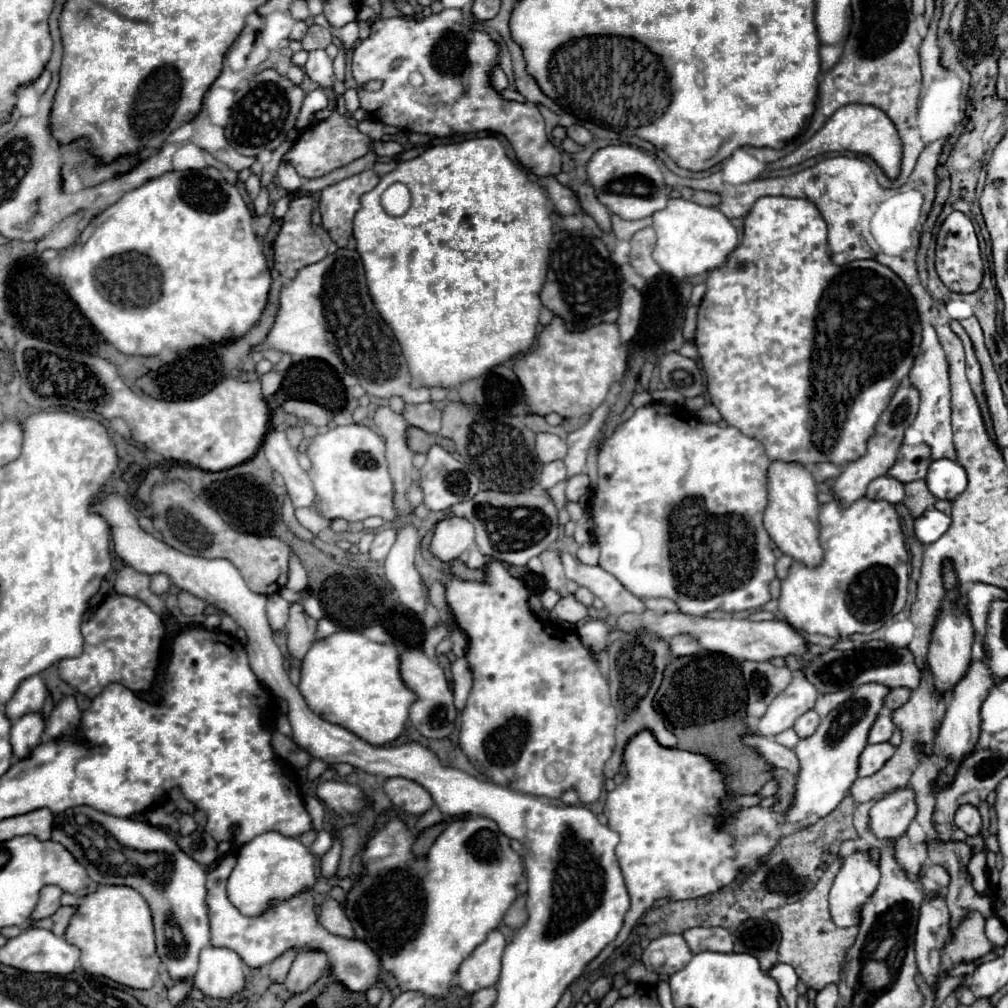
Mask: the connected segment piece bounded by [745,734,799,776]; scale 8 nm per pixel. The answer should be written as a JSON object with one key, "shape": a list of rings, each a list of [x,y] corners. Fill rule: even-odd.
{"shape":[[[747,734],[745,744],[749,744],[749,748],[757,750],[763,758],[767,758],[767,762],[771,762],[775,768],[789,770],[795,776],[799,774],[799,762],[797,762],[797,756],[793,750],[773,742],[771,738],[759,736],[759,734]]]}

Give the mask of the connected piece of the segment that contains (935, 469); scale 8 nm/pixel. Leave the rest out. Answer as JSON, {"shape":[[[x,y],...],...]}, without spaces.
{"shape":[[[933,460],[927,472],[927,484],[935,498],[953,500],[967,488],[967,472],[955,460]]]}

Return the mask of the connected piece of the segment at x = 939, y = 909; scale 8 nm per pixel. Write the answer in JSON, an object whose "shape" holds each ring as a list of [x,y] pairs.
{"shape":[[[937,892],[933,898],[925,898],[917,924],[917,968],[927,986],[937,986],[941,980],[941,952],[949,936],[949,910],[945,894]]]}

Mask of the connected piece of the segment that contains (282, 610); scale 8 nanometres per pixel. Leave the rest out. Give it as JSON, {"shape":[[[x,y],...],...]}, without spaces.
{"shape":[[[279,592],[269,594],[267,596],[267,618],[273,630],[283,630],[289,618],[289,602],[285,598],[281,598]]]}

